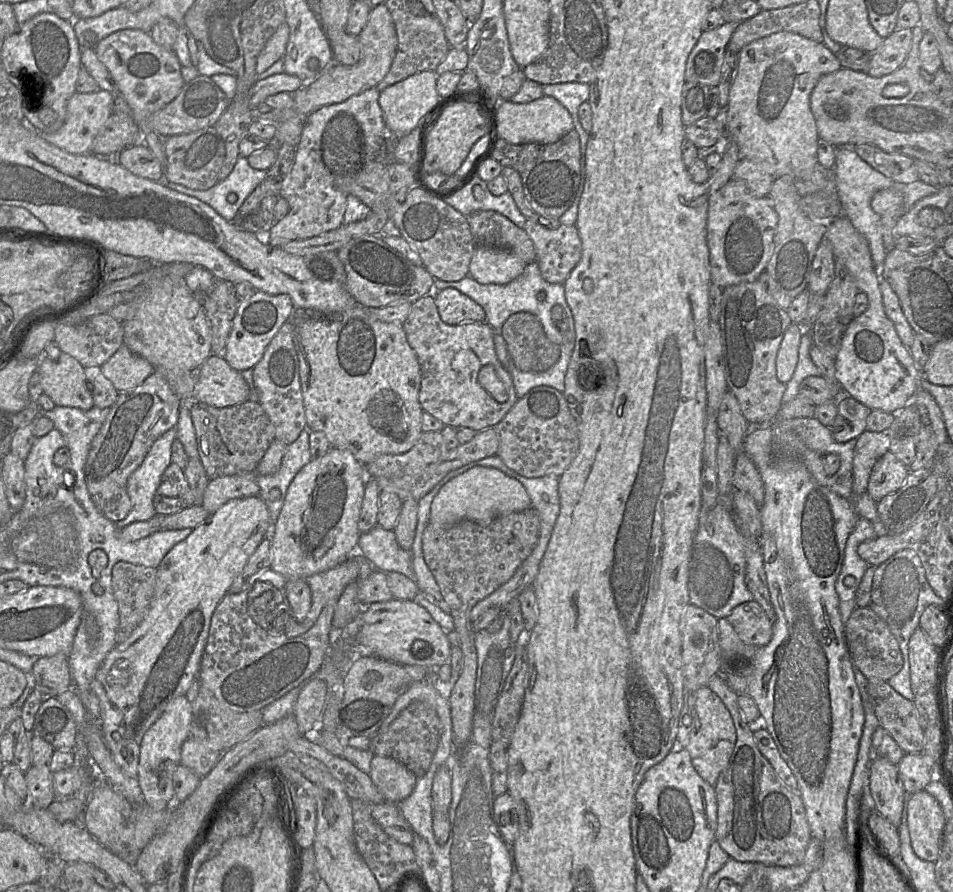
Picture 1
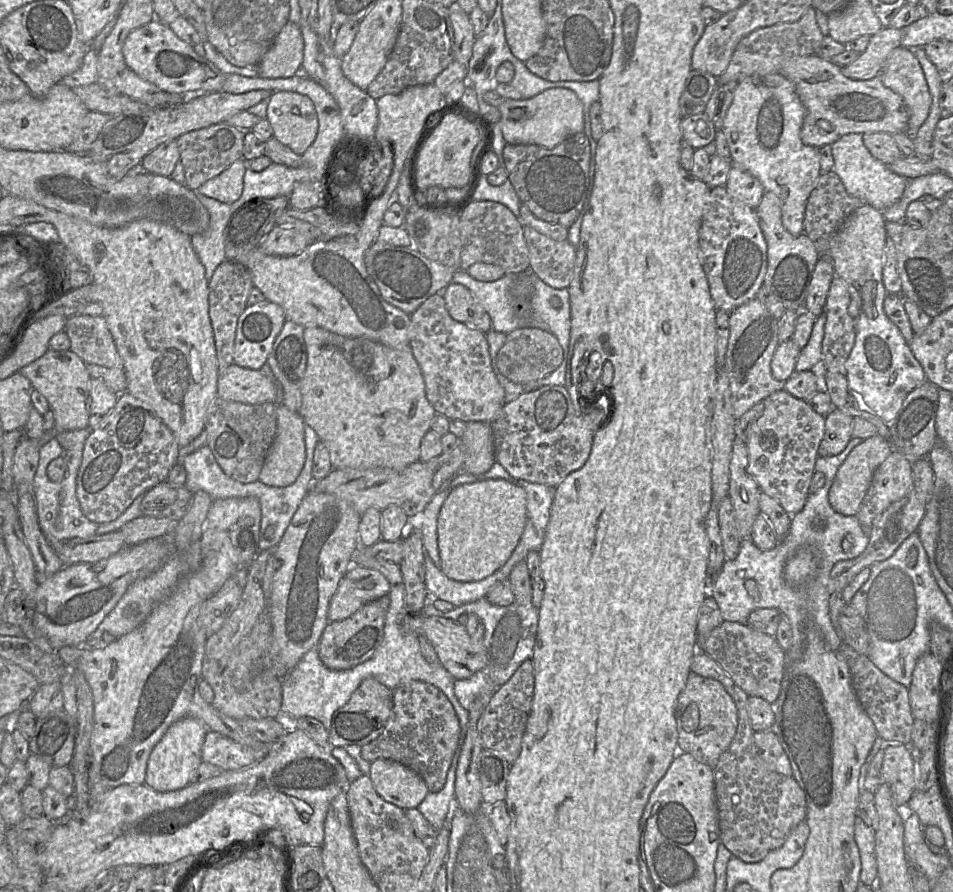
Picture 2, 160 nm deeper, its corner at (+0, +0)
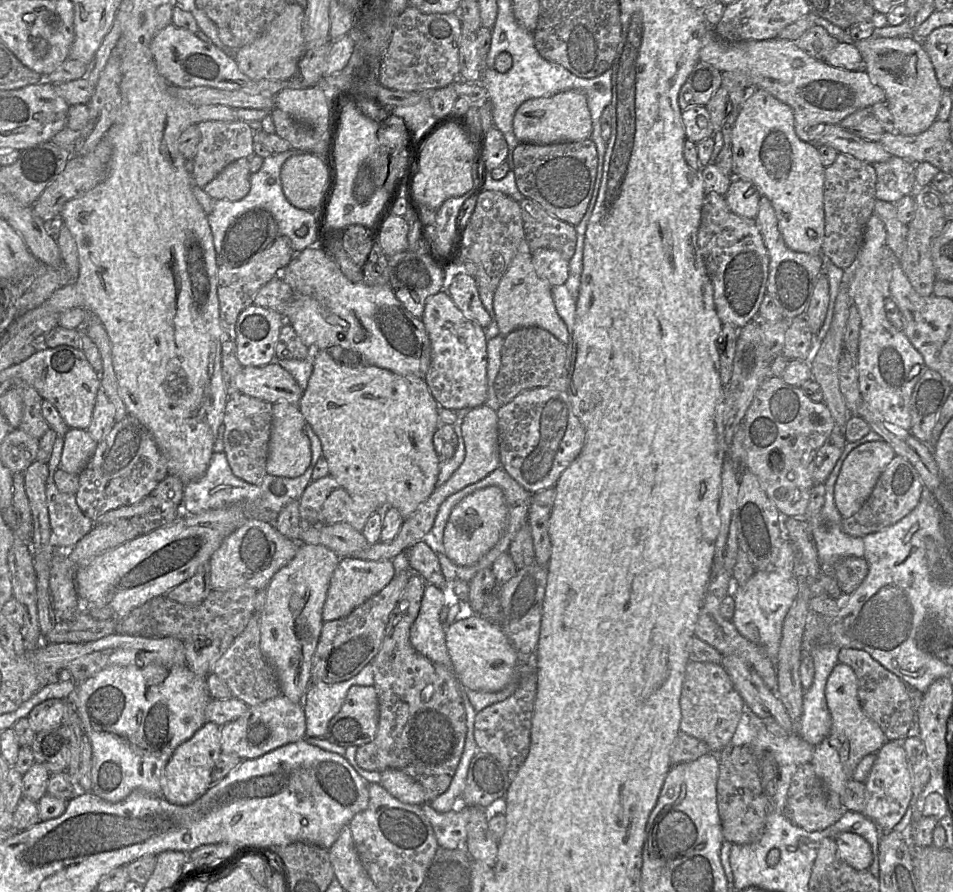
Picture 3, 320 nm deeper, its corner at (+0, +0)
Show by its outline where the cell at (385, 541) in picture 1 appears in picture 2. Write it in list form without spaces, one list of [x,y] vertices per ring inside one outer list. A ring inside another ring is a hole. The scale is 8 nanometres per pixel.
[[[424,550],[425,587],[428,598],[431,593],[438,599],[451,603],[454,607],[472,603],[485,596],[495,584],[492,574],[488,577],[471,582],[460,582],[448,578],[440,568],[437,568],[432,559]]]

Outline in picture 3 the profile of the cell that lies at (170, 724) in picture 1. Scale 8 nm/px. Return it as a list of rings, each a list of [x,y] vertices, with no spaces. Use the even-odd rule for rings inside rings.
[[[206,722],[195,734],[173,752],[161,776],[161,795],[175,805],[189,805],[210,788],[211,772],[222,753],[221,726]]]

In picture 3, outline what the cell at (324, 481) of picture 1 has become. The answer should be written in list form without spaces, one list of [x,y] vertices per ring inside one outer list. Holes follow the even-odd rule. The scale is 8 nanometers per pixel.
[[[301,543],[294,558],[266,587],[266,601],[260,618],[260,649],[274,669],[281,694],[293,703],[303,705],[311,683],[311,661],[324,623],[322,609],[339,560],[334,551],[323,545]]]

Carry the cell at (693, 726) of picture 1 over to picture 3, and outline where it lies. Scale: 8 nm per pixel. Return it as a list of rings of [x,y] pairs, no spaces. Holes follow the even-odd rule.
[[[689,661],[680,696],[680,708],[680,731],[704,741],[711,754],[716,754],[732,746],[731,740],[745,704],[722,665]]]

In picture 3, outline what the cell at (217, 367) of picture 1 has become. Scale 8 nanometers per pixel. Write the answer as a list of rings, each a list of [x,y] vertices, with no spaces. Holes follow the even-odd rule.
[[[275,360],[265,366],[242,367],[236,377],[236,385],[240,393],[272,404],[285,401],[298,405],[303,395],[293,376]]]

